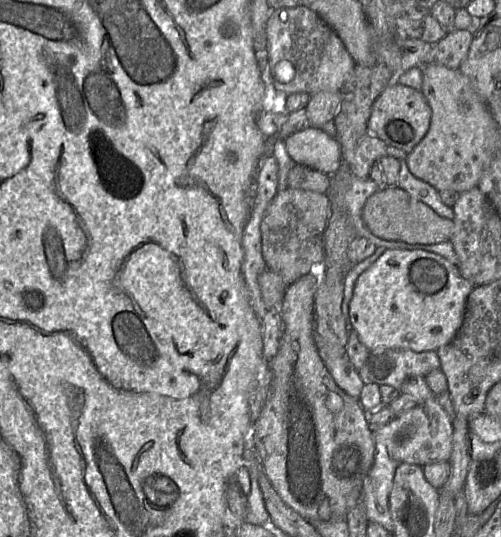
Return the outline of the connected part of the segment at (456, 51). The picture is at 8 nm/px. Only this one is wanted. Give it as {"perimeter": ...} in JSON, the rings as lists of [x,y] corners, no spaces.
{"perimeter":[[[469,30],[448,31],[437,43],[437,52],[433,63],[458,70],[467,57],[474,35]]]}

